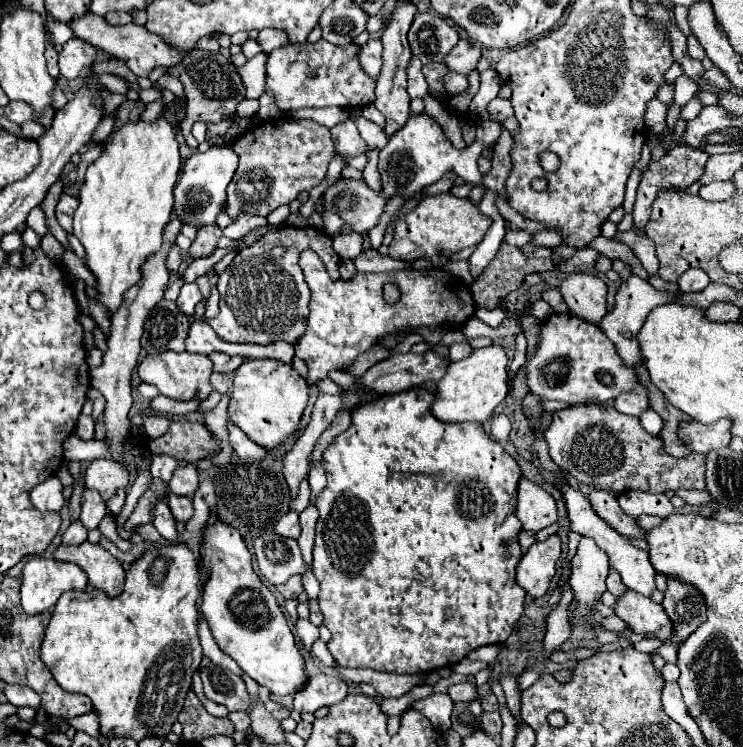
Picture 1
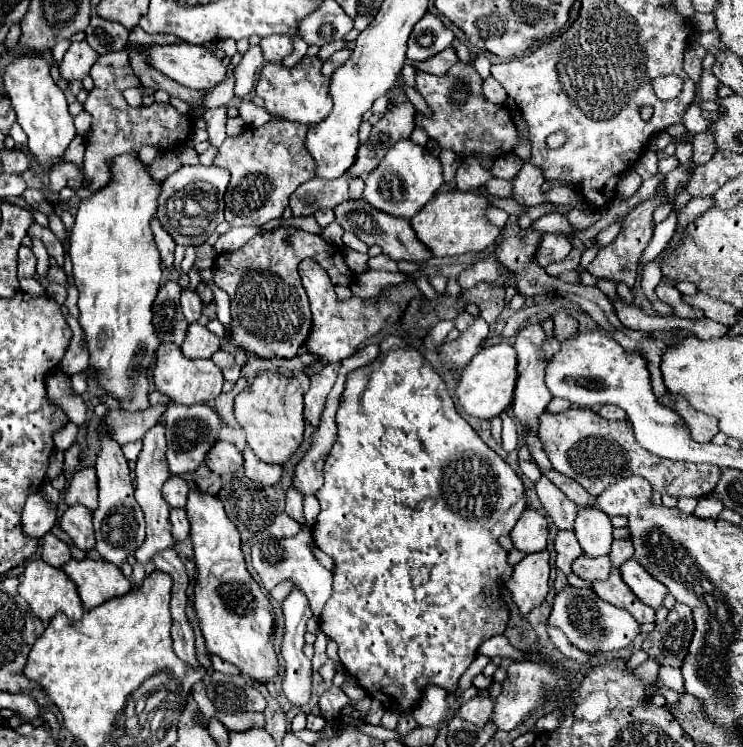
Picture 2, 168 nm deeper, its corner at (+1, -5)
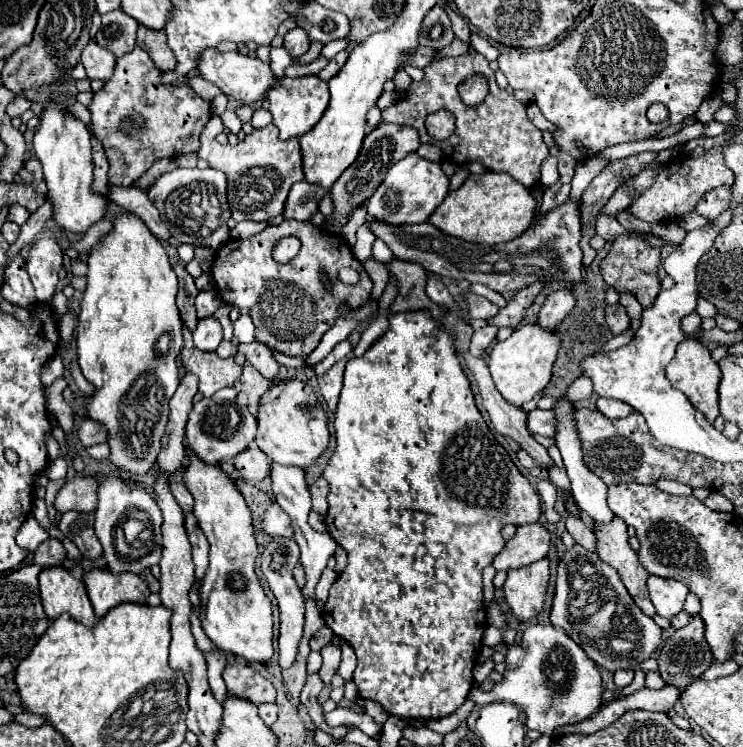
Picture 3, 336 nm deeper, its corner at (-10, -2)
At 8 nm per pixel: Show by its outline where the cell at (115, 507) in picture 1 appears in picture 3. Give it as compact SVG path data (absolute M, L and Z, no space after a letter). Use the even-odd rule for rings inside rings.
M108 476L98 486L98 506L94 510L94 532L104 548L106 568L112 574L142 574L162 558L162 512L158 504L140 488L126 486L118 476Z

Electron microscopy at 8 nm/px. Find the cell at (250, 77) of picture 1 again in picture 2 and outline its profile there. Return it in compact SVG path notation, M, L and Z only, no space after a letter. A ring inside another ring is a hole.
M241 103L239 105L239 115L245 121L245 125L249 125L249 127L259 127L259 125L273 119L273 117L269 117L269 113L265 113L265 109L257 107L255 103Z

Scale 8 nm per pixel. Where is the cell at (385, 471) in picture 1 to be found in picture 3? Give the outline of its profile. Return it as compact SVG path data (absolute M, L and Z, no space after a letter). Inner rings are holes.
M428 310L418 312L400 312L390 316L388 332L378 338L360 358L350 358L344 372L344 386L340 392L338 408L336 408L336 450L332 460L324 470L324 478L330 484L328 504L330 510L326 514L326 526L330 536L348 552L348 566L338 576L338 580L330 588L328 602L324 604L324 620L326 626L346 640L358 658L354 670L354 684L358 688L360 698L378 702L384 712L390 716L398 716L402 720L440 720L450 716L458 706L464 704L474 678L472 668L482 648L482 634L488 626L486 622L486 606L482 602L482 568L492 564L492 558L504 548L504 538L500 536L500 528L506 524L532 524L538 522L540 498L530 482L520 474L516 464L510 460L508 452L498 444L490 428L486 426L480 410L476 408L474 394L470 390L470 382L458 362L456 346L452 332L446 332Z

